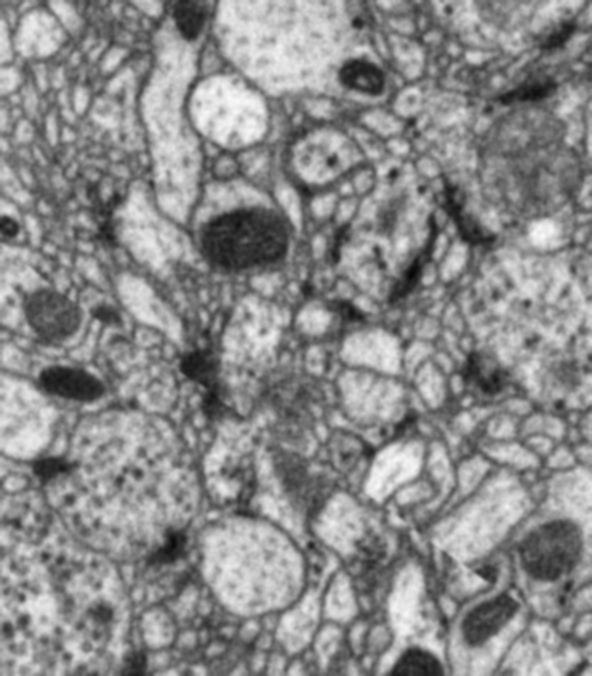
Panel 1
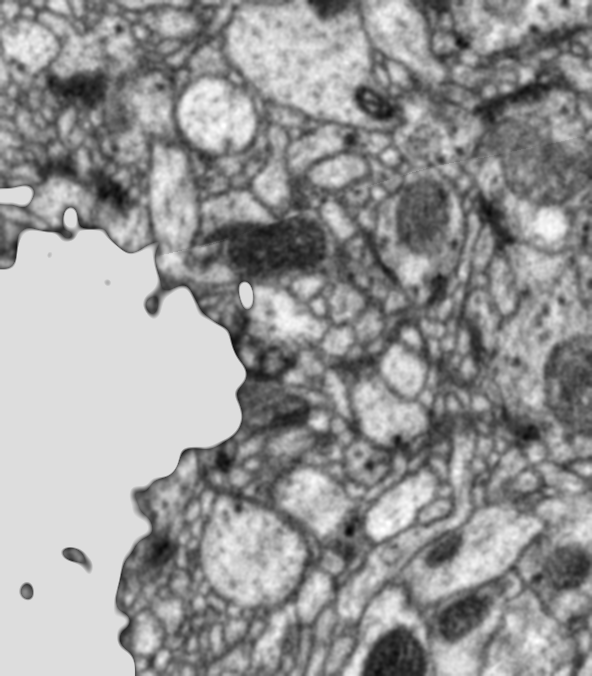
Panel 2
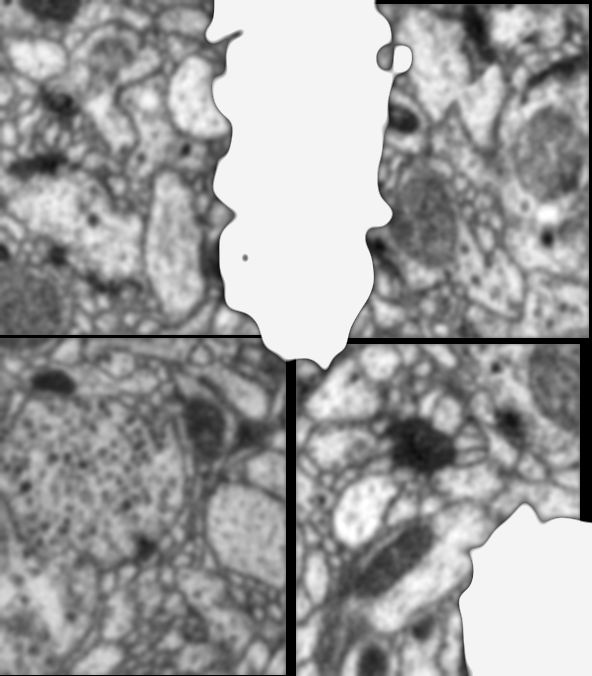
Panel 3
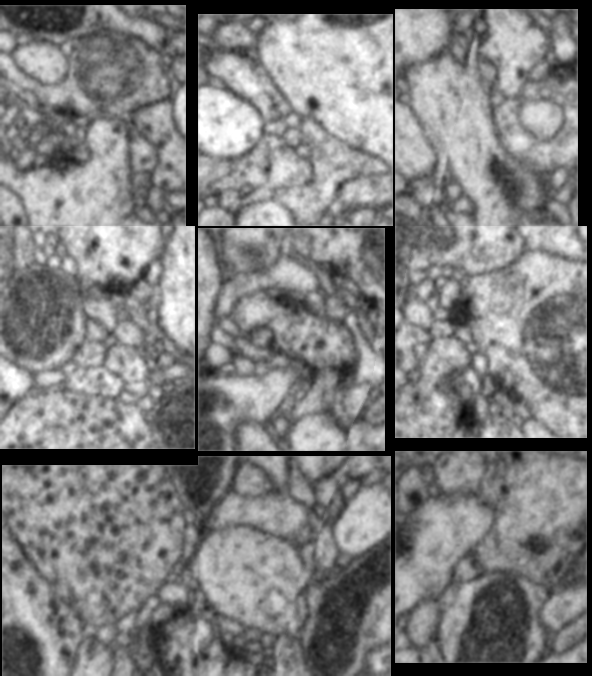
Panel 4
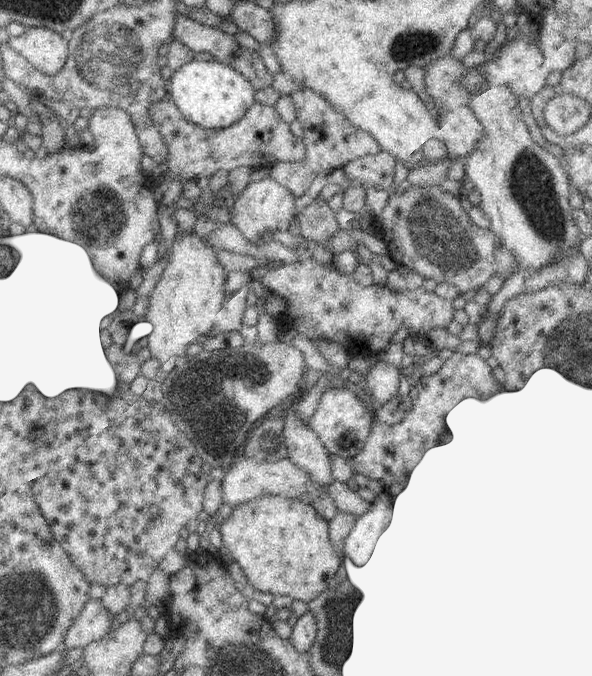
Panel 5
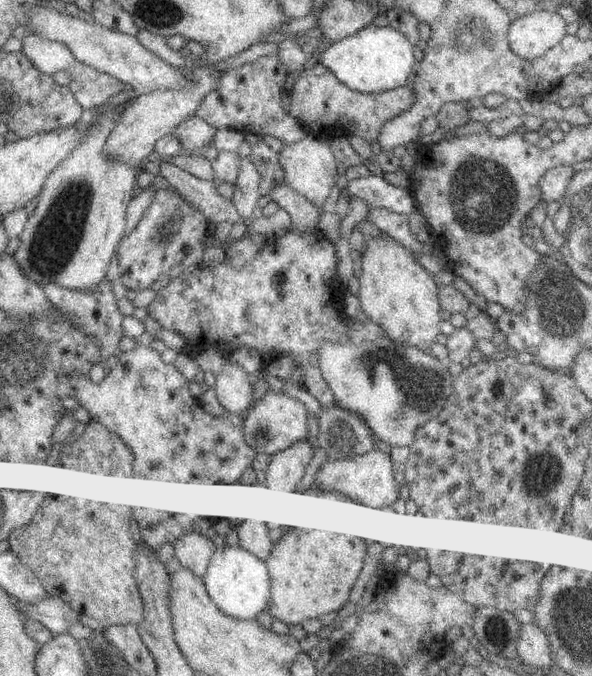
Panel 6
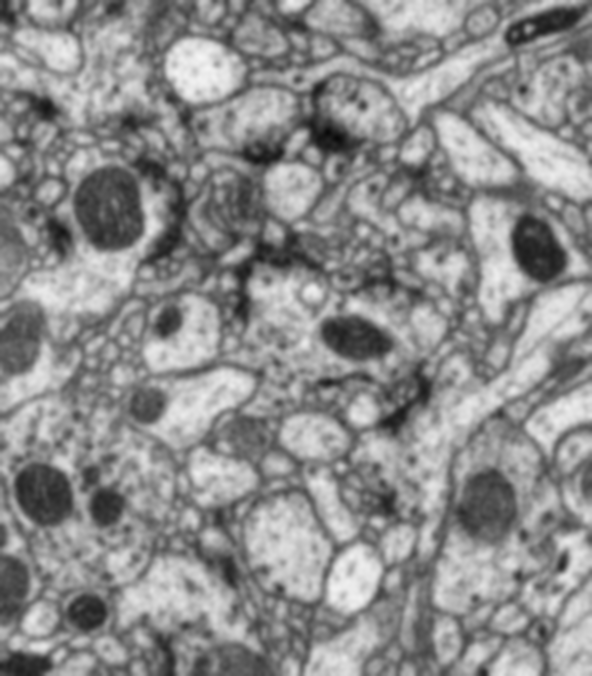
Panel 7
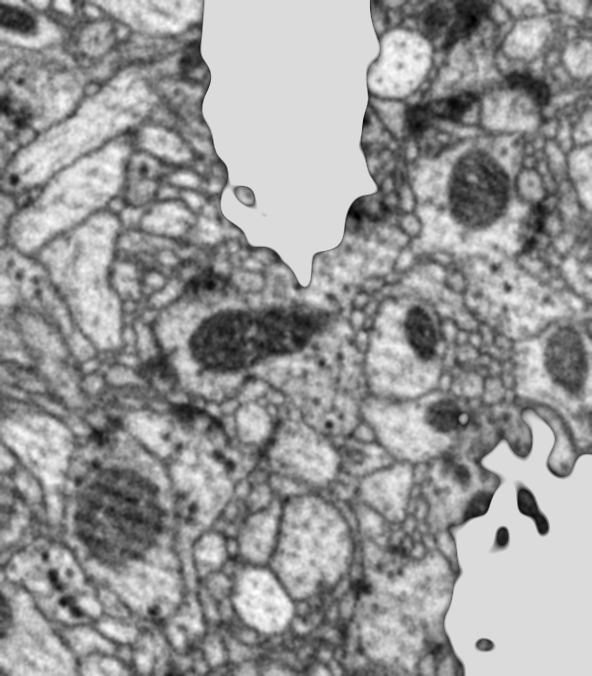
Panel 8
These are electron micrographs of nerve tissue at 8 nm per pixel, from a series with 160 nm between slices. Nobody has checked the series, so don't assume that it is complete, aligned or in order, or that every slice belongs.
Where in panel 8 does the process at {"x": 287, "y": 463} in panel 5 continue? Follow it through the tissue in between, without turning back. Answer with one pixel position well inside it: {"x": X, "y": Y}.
{"x": 386, "y": 492}

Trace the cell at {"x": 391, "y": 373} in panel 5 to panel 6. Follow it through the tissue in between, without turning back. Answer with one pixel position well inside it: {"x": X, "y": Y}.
{"x": 231, "y": 386}

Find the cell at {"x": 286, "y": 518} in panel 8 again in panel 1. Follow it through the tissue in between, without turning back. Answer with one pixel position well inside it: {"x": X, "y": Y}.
{"x": 253, "y": 568}

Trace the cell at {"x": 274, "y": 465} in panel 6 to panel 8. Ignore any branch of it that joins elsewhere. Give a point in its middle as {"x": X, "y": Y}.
{"x": 257, "y": 535}

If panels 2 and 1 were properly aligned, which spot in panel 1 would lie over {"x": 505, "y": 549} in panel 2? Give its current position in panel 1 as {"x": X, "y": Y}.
{"x": 479, "y": 537}

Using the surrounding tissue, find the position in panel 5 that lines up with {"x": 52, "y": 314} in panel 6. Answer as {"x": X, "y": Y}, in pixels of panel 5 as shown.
{"x": 554, "y": 309}

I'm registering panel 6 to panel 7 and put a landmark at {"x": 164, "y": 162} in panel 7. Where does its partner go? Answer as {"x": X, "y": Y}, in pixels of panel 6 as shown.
{"x": 422, "y": 140}

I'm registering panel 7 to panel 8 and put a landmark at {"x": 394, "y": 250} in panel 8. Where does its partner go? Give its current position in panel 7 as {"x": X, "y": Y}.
{"x": 193, "y": 260}

